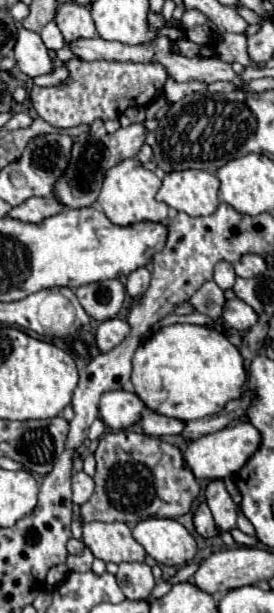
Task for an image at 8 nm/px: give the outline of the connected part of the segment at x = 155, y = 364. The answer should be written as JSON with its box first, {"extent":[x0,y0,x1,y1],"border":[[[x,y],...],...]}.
{"extent":[132,323,246,421],"border":[[[179,323],[158,329],[136,349],[132,365],[132,383],[136,387],[136,395],[142,399],[146,409],[180,421],[202,419],[206,415],[222,411],[228,401],[238,399],[242,395],[242,387],[246,385],[244,359],[236,345],[232,345],[228,337],[218,335],[216,331],[210,331],[208,327],[200,325]]]}

